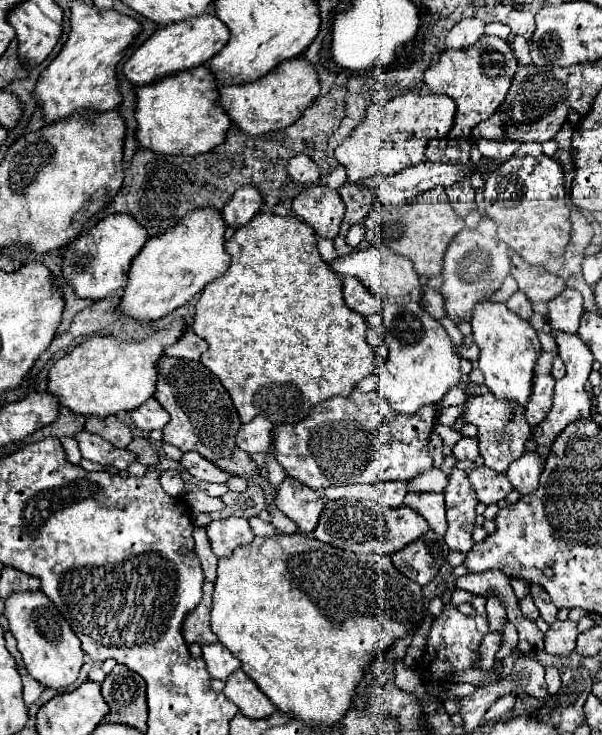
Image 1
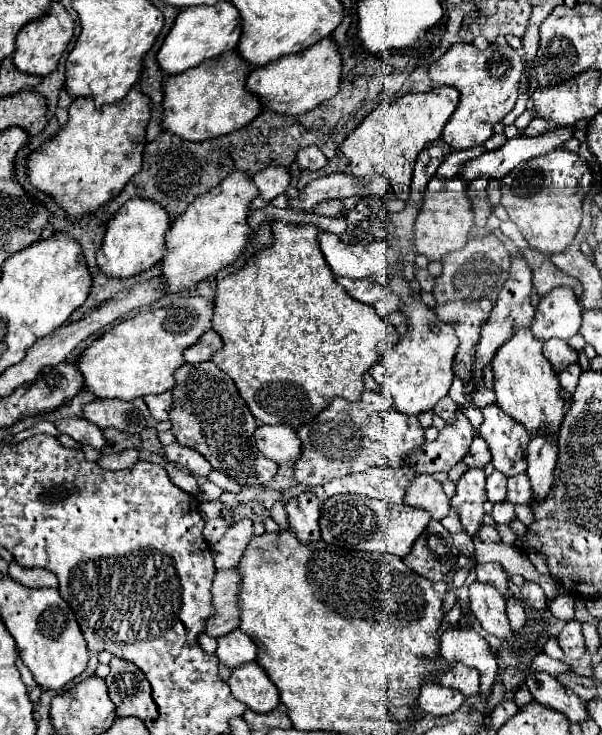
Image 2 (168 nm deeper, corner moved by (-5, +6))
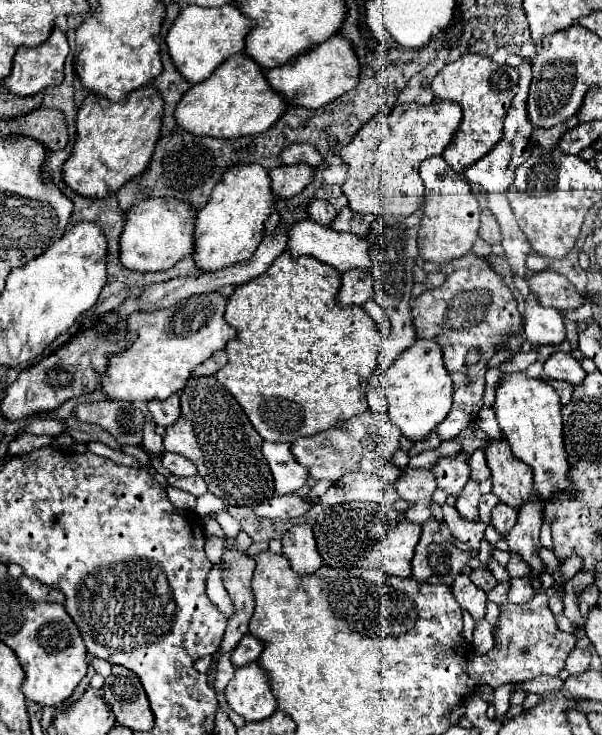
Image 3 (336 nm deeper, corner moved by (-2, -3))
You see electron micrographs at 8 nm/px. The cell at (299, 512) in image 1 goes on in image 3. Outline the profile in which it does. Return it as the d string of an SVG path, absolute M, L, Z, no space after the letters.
M298 523L282 537L282 553L288 557L296 573L314 573L322 565L322 557L316 549L312 525Z

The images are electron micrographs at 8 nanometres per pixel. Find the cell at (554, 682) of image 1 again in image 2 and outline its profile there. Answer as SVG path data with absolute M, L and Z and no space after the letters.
M497 562L479 564L477 566L477 580L495 586L501 594L507 594L507 590L509 590L509 586L507 586L507 574L501 568L501 564L497 564Z

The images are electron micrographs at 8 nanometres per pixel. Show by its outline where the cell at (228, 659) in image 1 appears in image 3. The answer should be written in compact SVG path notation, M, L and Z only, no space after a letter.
M246 635L232 651L232 665L238 669L242 665L248 665L248 663L254 663L258 659L258 655L262 653L262 643L252 637L252 635Z

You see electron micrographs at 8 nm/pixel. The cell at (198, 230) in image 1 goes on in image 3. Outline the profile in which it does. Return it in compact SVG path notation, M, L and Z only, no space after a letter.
M238 165L224 173L210 201L196 211L192 259L202 271L218 271L254 255L264 235L264 221L274 211L270 177L260 165Z

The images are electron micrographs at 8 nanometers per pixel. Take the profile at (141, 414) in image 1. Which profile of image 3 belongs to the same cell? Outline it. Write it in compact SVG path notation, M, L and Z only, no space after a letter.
M174 393L172 397L164 399L164 401L148 401L148 411L152 413L152 419L156 425L162 425L162 427L168 427L172 425L178 415L180 415L180 395Z

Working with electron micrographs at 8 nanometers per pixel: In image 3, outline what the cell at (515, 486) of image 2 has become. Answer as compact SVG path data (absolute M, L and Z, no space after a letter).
M502 501L492 509L492 525L506 537L508 531L516 525L518 509L512 509L512 505L504 505Z

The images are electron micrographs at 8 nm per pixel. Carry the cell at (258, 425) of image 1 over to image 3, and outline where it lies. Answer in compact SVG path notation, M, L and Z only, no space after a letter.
M264 441L262 443L262 455L268 461L268 467L274 475L278 495L294 493L296 489L300 489L306 483L308 469L300 467L298 461L292 457L290 443Z

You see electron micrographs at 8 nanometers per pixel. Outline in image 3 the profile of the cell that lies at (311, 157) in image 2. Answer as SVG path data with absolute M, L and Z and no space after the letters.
M294 143L294 145L286 147L280 157L288 165L300 165L300 163L306 163L310 167L322 165L322 155L308 143Z

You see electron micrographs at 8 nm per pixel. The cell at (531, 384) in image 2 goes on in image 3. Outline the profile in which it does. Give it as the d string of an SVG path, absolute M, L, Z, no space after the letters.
M524 371L504 373L500 377L500 383L496 387L496 399L494 399L496 419L500 423L504 437L510 441L514 455L534 469L534 489L538 491L538 495L544 501L548 501L548 497L552 497L556 491L564 491L564 489L568 489L568 485L572 485L570 479L566 477L568 461L566 461L566 449L564 449L564 437L562 437L562 415L560 415L560 411L562 411L562 403L560 403L558 393L544 379L532 379Z

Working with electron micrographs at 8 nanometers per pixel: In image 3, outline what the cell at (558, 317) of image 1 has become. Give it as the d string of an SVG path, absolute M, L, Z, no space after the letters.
M534 293L526 299L526 313L524 313L524 335L534 345L552 345L558 347L566 339L564 315L560 309L542 307Z

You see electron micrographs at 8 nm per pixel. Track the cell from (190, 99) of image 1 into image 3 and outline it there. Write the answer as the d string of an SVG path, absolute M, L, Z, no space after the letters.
M244 53L232 55L202 83L192 85L176 105L174 119L186 133L198 137L232 139L264 133L286 111L286 101L264 79L264 71Z

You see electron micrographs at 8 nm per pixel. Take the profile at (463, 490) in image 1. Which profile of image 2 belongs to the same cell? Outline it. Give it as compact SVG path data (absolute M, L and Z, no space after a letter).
M469 468L457 482L457 492L451 498L451 508L459 514L469 536L473 536L483 524L485 502L485 472L481 468Z

